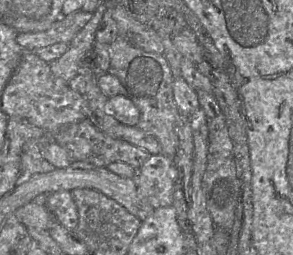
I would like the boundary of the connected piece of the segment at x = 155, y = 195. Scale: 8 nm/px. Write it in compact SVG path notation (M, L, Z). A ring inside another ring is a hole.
M151 155L133 177L141 193L156 209L173 204L173 192L179 171L173 159L163 155Z

